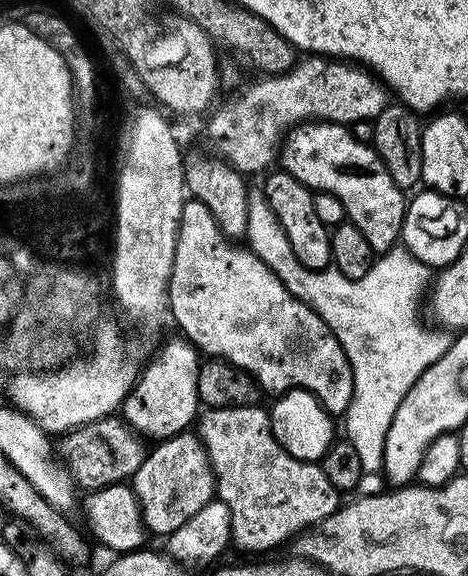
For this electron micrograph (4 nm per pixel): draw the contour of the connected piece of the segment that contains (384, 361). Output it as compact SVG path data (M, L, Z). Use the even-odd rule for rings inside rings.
M260 192L248 195L246 228L247 245L274 271L278 280L286 284L295 298L300 298L315 314L322 316L338 344L342 344L354 372L354 396L350 396L348 410L342 416L343 433L358 451L365 475L379 475L384 469L386 432L390 432L390 420L394 420L398 404L402 404L418 376L437 362L450 345L449 335L444 335L447 333L443 329L435 328L427 334L416 315L420 297L423 294L425 297L430 286L429 267L397 244L388 253L379 255L370 272L358 279L342 276L335 268L306 268L294 256L282 224Z

